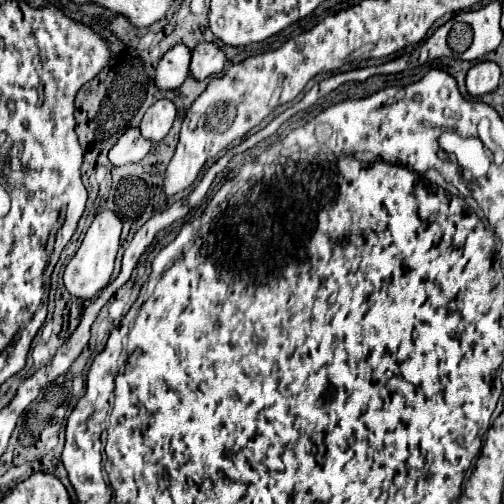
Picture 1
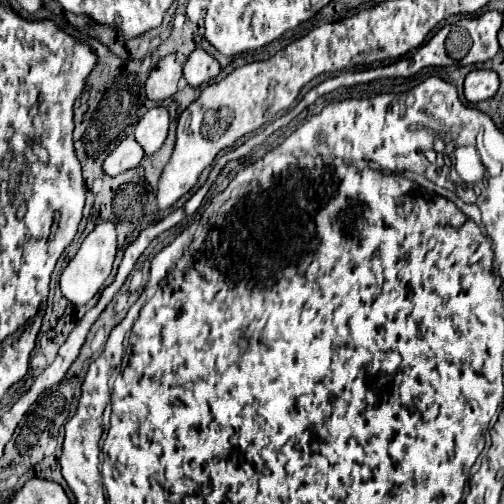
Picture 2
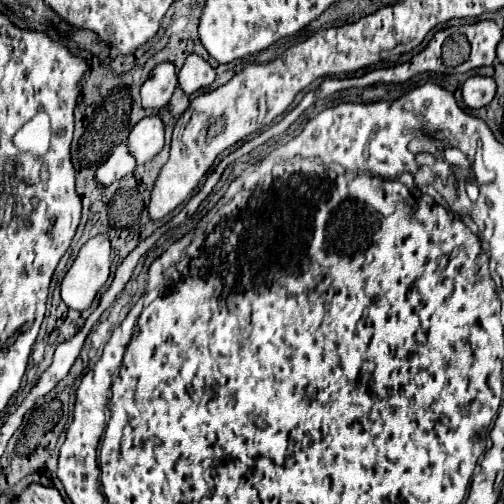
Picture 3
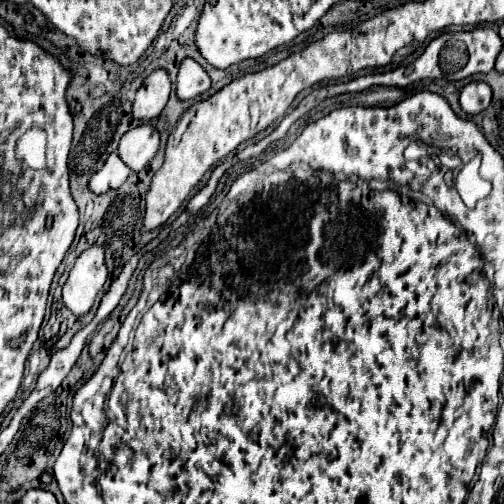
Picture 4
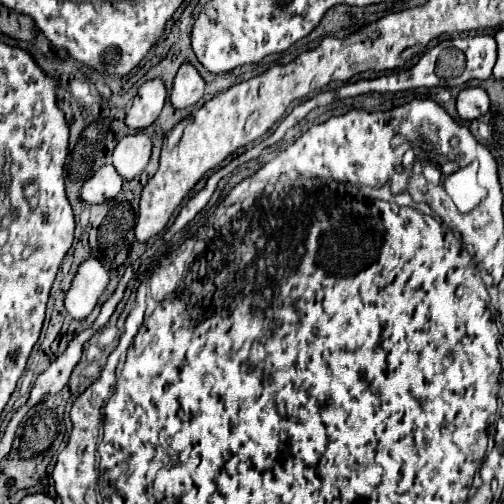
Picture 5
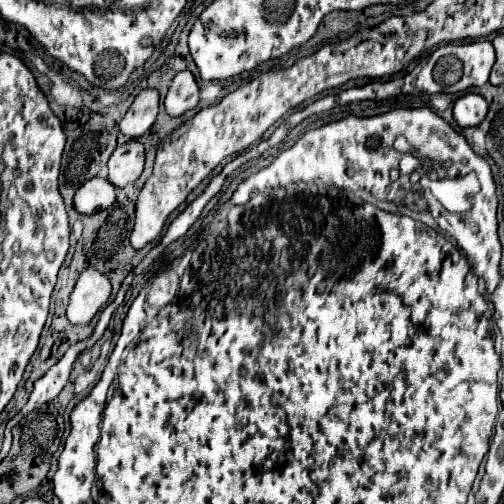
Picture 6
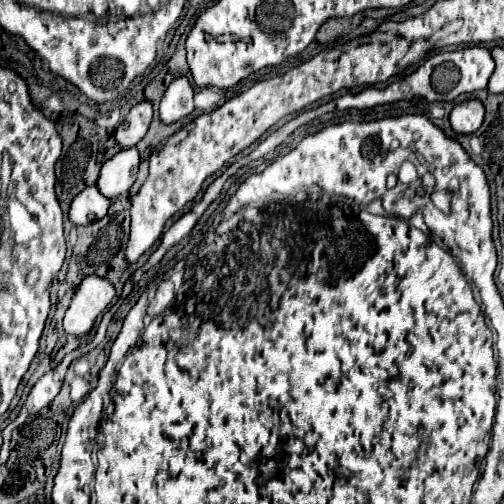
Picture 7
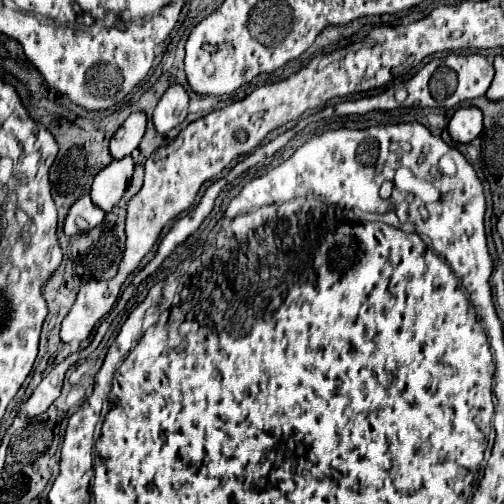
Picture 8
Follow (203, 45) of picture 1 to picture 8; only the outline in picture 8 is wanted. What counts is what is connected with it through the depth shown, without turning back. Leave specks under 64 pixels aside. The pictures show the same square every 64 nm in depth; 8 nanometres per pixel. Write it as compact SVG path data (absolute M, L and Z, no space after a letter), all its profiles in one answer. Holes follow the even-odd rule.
M172 84L160 98L152 116L156 134L166 136L166 132L170 132L174 126L184 122L184 118L188 116L188 102L190 102L190 96L184 90L184 86Z

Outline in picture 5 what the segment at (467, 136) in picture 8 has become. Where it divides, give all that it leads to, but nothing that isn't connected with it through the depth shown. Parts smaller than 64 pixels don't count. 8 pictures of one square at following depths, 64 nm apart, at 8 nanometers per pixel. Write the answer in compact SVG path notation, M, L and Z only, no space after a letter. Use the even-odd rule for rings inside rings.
M464 88L458 94L458 114L462 120L474 120L480 118L490 108L490 98L484 92L484 88Z

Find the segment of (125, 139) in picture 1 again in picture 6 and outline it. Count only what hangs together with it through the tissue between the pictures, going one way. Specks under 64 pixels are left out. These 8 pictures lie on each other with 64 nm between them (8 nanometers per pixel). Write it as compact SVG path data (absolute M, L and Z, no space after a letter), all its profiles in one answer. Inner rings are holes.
M98 174L92 180L84 182L74 196L76 210L84 214L104 210L114 202L116 202L116 186L104 174Z

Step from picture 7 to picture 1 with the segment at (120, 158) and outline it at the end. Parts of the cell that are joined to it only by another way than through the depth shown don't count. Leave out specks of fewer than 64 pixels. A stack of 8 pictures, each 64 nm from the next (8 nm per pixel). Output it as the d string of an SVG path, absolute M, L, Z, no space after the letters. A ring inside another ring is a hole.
M162 98L146 110L140 130L144 132L144 136L148 136L152 140L152 144L156 144L168 134L174 118L176 118L176 104L172 100Z

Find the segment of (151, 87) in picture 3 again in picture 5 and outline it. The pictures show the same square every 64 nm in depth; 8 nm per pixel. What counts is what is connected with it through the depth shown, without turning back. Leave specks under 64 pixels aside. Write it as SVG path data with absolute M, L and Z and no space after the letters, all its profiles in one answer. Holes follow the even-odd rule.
M162 78L144 82L138 94L134 96L132 108L126 114L126 124L136 130L148 128L158 118L164 102L166 102L166 86Z

